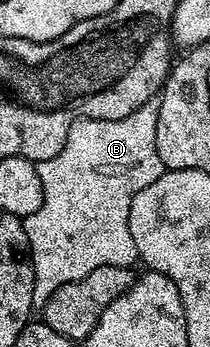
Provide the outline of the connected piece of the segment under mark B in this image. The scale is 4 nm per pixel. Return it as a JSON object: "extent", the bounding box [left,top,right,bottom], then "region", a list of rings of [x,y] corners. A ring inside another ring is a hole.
{"extent":[23,100,165,304],"region":[[[153,100],[130,112],[130,116],[122,116],[122,120],[79,118],[70,124],[70,132],[65,134],[58,156],[36,162],[44,193],[42,208],[23,219],[34,268],[34,303],[42,304],[55,290],[62,288],[62,284],[90,276],[94,268],[137,265],[134,236],[130,236],[130,208],[134,196],[138,196],[142,188],[150,188],[165,172],[156,143],[159,111],[159,101]]]}

